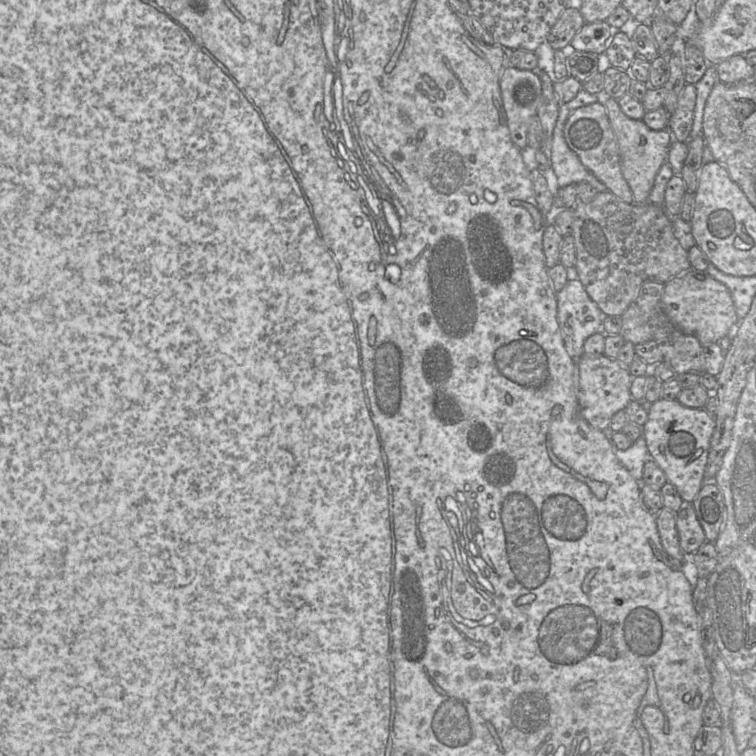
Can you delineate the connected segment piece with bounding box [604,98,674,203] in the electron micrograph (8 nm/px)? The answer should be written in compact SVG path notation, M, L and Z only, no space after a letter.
M607 99L604 106L618 141L622 174L631 189L633 199L635 203L647 203L656 175L667 161L670 146L674 141L673 135L669 129L651 130L643 120L628 117L616 99Z

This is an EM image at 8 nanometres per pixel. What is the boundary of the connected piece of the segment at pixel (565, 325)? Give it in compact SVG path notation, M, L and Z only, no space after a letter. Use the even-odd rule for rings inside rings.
M568 280L556 293L557 321L569 356L578 360L583 354L585 340L602 332L606 315L589 297L583 284L578 280Z

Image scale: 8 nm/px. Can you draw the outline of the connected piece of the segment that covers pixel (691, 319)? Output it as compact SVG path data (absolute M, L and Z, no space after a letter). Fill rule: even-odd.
M690 269L664 284L663 309L669 320L684 334L695 337L702 346L735 336L739 319L730 291L706 271Z

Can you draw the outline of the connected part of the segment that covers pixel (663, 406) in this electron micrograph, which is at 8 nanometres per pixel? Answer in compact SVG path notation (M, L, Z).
M659 399L649 406L648 419L642 426L643 437L653 459L669 483L675 486L682 500L692 502L704 484L710 440L715 419L704 408L689 408L677 400Z

